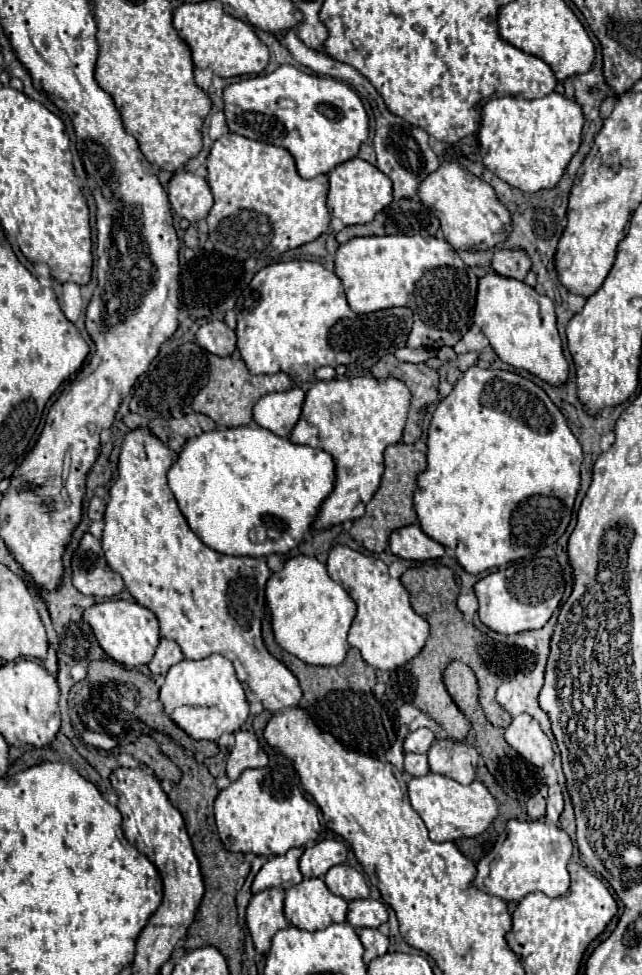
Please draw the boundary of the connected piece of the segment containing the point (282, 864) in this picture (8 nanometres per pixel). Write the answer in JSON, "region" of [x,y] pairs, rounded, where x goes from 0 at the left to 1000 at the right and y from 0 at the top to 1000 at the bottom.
{"region":[[[458,869],[442,877],[424,879],[411,885],[411,889],[405,891],[405,895],[399,897],[396,906],[393,906],[393,914],[408,914],[417,910],[439,910],[439,912],[452,912],[458,908],[464,908],[470,904],[470,895],[464,891],[464,883],[467,877],[474,875],[470,869]]]}

